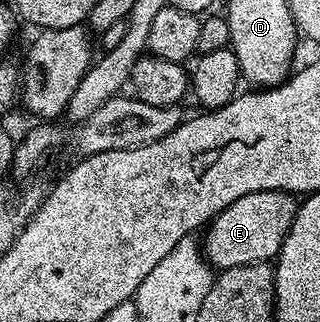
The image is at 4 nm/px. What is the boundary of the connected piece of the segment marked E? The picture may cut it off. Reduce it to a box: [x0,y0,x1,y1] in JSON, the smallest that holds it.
[203,191,298,271]

